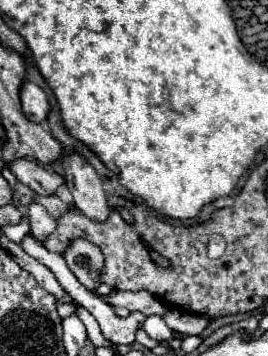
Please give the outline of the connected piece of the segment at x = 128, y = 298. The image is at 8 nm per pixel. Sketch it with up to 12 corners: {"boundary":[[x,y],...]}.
{"boundary":[[112,290],[102,296],[110,306],[124,306],[146,316],[168,310],[150,292]]}

